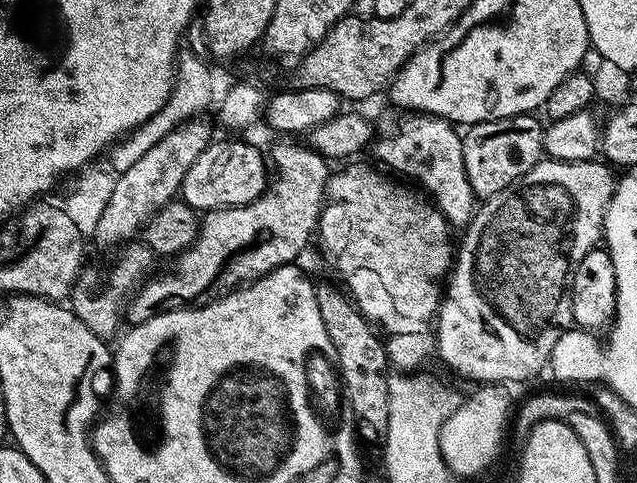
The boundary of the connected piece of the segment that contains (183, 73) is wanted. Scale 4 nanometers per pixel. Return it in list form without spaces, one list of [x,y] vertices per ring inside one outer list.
[[[182,52],[177,59],[175,84],[171,89],[171,95],[165,105],[154,114],[149,121],[136,127],[135,130],[114,144],[109,151],[111,155],[110,168],[116,173],[125,172],[149,149],[153,149],[157,142],[167,136],[173,128],[191,118],[200,116],[202,111],[213,97],[213,77],[210,69],[193,53]]]

